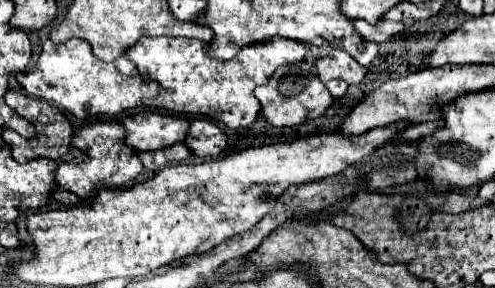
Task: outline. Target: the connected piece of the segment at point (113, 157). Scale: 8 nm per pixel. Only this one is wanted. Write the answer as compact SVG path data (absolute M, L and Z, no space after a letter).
M92 120L86 122L78 132L76 138L84 138L90 148L86 154L90 156L88 162L82 164L60 164L56 170L56 182L60 188L74 192L78 198L86 200L92 196L94 190L98 190L100 182L104 182L104 188L116 188L132 182L142 172L142 162L138 160L138 152L134 148L126 146L120 138L120 124L118 122L104 122L104 120Z

